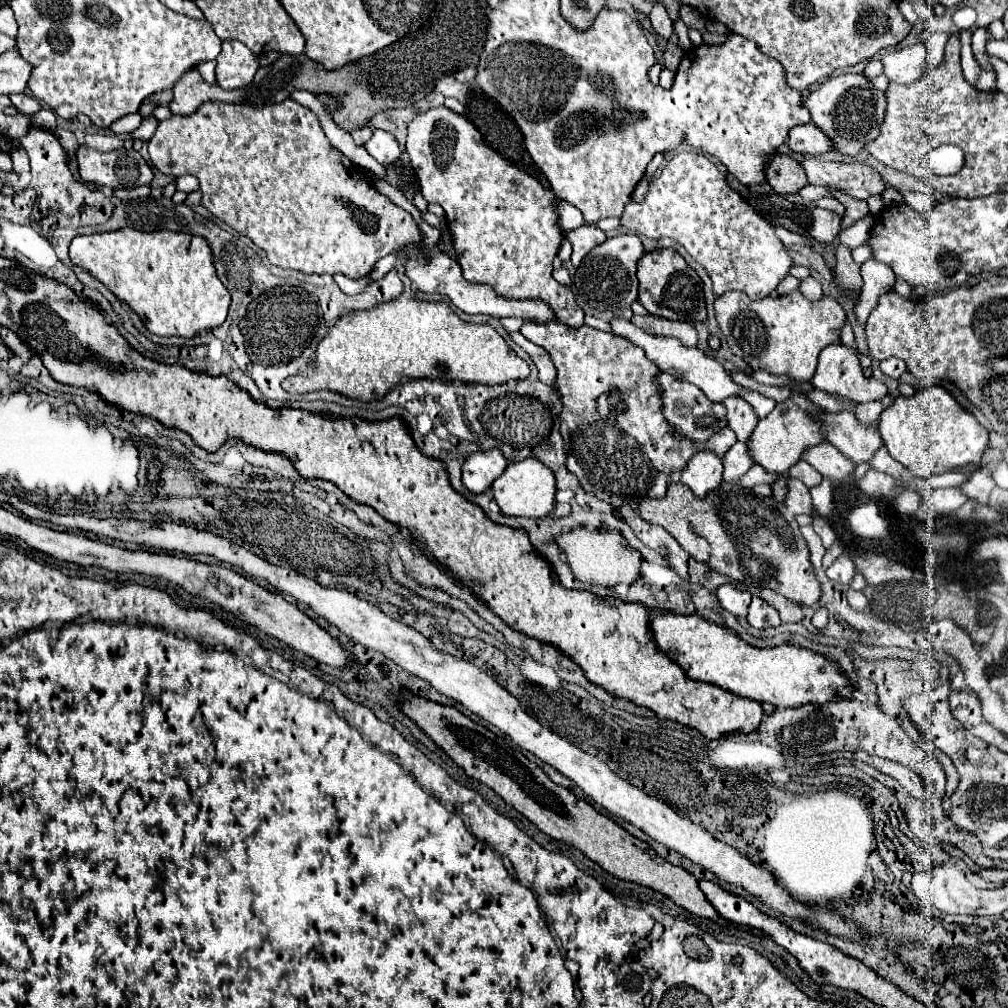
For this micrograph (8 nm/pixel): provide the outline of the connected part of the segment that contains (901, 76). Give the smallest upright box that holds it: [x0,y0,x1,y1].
[883,43,927,83]

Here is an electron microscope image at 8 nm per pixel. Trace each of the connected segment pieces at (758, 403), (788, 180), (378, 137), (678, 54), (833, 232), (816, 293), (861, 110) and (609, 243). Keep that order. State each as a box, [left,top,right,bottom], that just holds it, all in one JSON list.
[[609,317,775,417],[765,153,807,193],[365,129,401,165],[665,35,685,71],[809,207,841,243],[799,276,823,301],[805,73,887,155],[575,235,645,309]]

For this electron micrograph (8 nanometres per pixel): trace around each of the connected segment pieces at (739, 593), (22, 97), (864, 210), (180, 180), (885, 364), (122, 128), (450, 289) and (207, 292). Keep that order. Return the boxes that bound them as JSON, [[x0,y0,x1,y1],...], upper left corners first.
[[717,583,751,617],[9,93,41,115],[826,187,869,230],[177,175,199,193],[881,359,907,379],[111,113,141,133],[407,251,557,323],[71,227,231,337]]

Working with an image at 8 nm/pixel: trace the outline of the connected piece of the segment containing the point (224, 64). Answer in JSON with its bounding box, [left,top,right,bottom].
[217,39,259,89]

